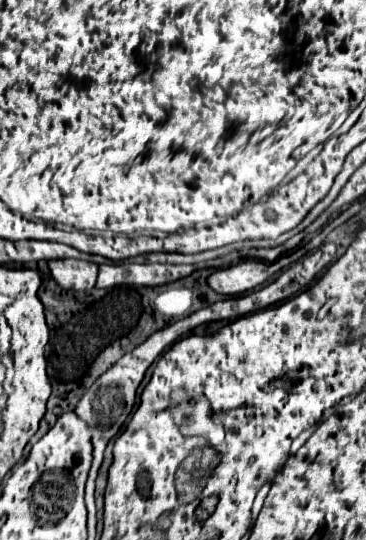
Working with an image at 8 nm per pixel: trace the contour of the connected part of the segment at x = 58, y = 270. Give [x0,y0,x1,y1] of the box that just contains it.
[51,260,99,292]

